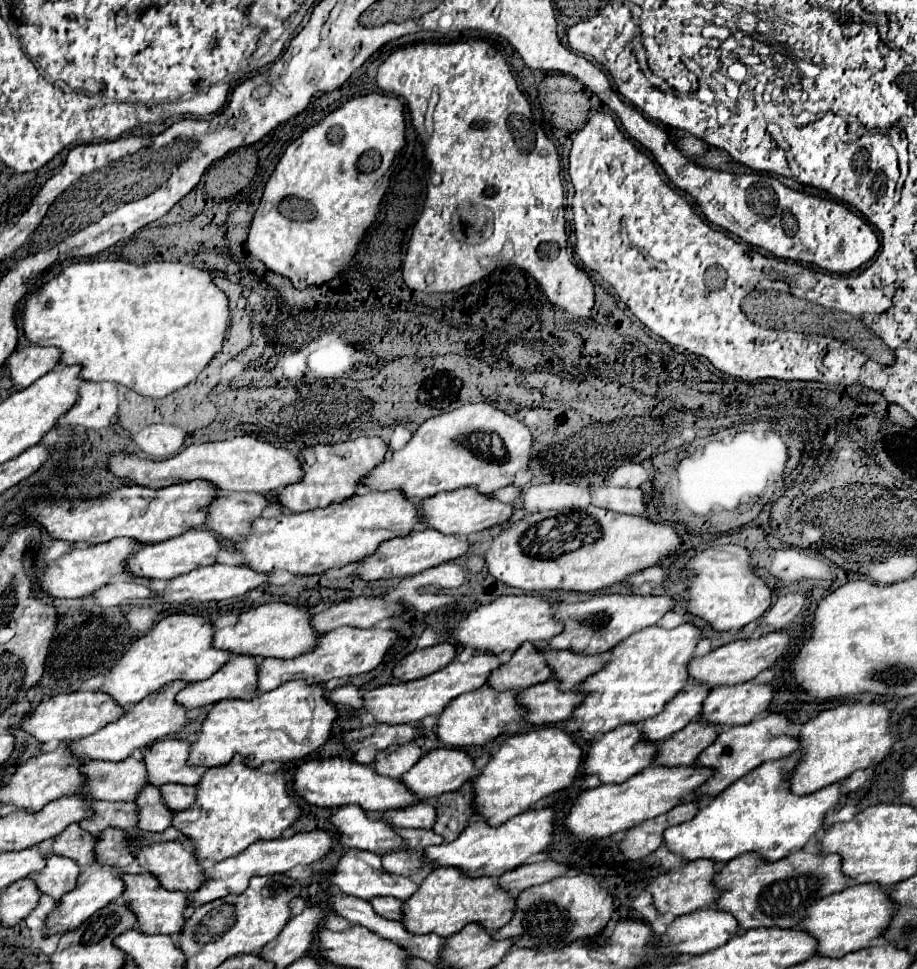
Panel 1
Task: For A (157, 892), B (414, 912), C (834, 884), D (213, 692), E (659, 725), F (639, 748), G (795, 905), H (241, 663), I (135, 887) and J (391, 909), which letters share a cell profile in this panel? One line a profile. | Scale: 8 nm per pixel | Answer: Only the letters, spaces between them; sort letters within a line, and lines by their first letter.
A I
B
C G
D H
E
F
J

